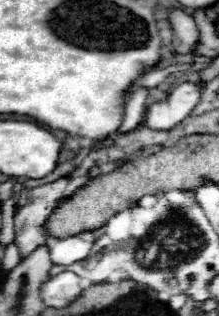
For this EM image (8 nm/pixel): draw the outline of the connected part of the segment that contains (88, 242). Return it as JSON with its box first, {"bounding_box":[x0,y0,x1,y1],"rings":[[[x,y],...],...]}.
{"bounding_box":[49,231,95,265],"rings":[[[89,231],[65,239],[51,239],[49,243],[51,261],[55,265],[73,265],[75,261],[81,261],[89,255],[93,243],[95,243],[95,235]]]}

